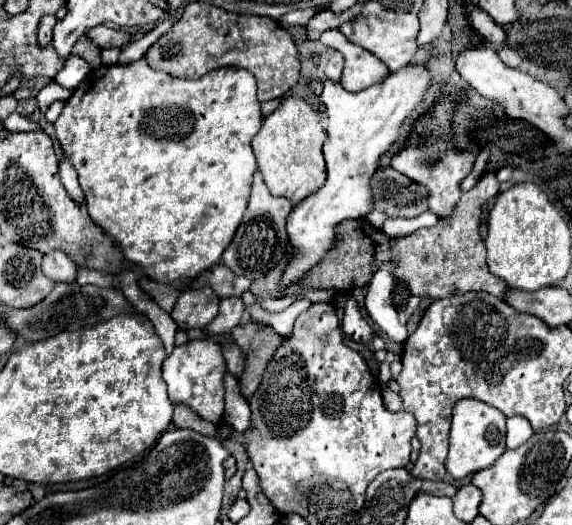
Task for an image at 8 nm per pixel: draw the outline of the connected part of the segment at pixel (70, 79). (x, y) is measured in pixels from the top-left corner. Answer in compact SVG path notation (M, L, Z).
M69 56L65 68L55 76L55 82L57 82L59 86L67 88L67 90L75 90L77 84L87 76L89 70L91 70L91 68L89 68L89 64L87 64L83 58L79 58L79 56Z

